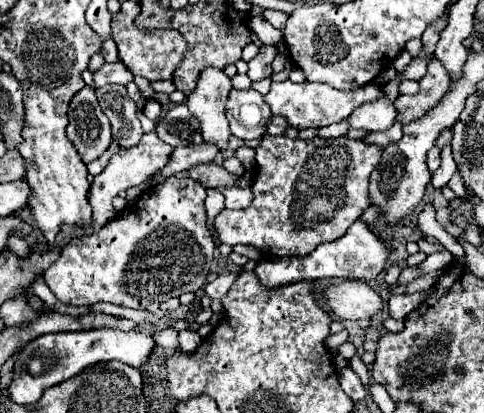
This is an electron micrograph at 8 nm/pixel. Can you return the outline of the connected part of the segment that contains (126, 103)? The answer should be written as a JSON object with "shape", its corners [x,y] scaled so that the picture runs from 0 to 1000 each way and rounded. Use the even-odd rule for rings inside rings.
{"shape":[[[219,203],[211,213],[198,213],[198,232],[211,257],[211,271],[227,286],[231,334],[252,358],[281,354],[289,344],[298,315],[281,281],[281,252],[264,237],[260,213]]]}

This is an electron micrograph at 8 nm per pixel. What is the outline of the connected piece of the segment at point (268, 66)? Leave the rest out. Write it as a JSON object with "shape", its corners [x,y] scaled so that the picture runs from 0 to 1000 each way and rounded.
{"shape":[[[541,111],[533,136],[512,150],[512,160],[517,160],[512,189],[521,199],[554,189],[562,179],[562,145],[566,145],[566,136],[570,136],[570,111]]]}

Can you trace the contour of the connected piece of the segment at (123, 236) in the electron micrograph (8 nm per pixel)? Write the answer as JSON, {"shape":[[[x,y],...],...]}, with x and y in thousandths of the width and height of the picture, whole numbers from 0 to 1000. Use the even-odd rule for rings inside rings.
{"shape":[[[347,431],[310,465],[285,475],[252,513],[240,518],[207,562],[149,581],[124,625],[91,659],[91,683],[112,717],[149,741],[190,741],[198,731],[227,731],[264,746],[302,746],[314,731],[339,731],[380,707],[409,707],[421,697],[442,634],[446,586],[426,547],[426,455],[393,431]]]}

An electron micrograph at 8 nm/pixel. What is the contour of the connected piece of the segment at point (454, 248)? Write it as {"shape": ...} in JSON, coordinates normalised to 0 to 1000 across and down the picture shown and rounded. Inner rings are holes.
{"shape":[[[884,489],[876,499],[876,508],[864,518],[864,552],[872,557],[876,571],[897,571],[909,591],[917,591],[917,600],[930,600],[938,625],[955,625],[959,620],[959,600],[901,538],[897,518],[901,518],[901,508],[897,508],[893,489]]]}

